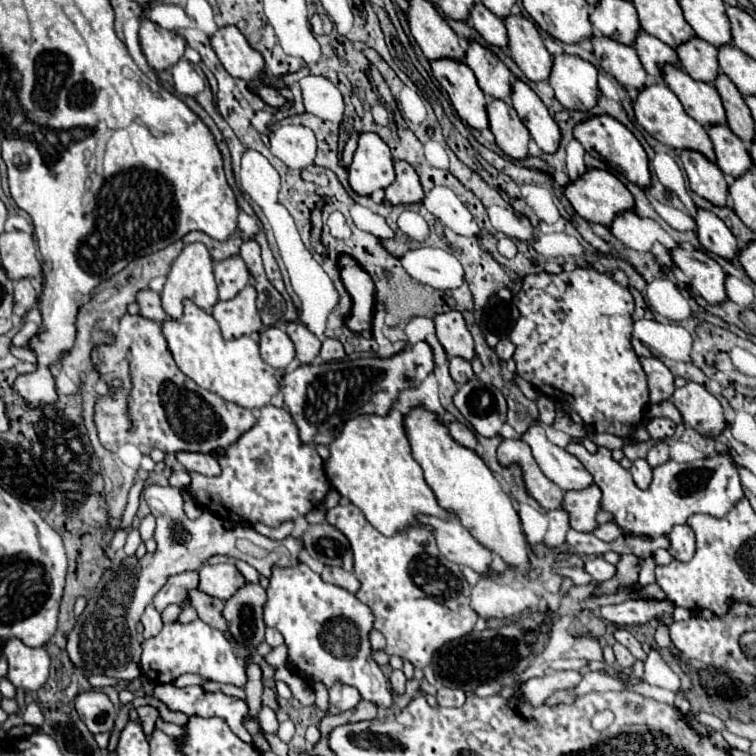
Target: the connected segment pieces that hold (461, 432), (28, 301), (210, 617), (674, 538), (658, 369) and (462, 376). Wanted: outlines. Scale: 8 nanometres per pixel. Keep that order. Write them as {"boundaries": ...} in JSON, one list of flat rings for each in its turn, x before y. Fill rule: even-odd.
{"boundaries":[[[448,423,450,427,450,435,464,447,468,449,476,449,478,447,478,439,476,439,476,433,472,429,468,429,466,425,462,423]],[[18,279,14,283,14,313,24,317,24,313,38,301,38,295,28,279]],[[188,591,188,599,186,605,194,607,198,613,198,619,202,619,204,623,220,629,222,633,226,633,226,621,222,617,222,609,224,609,224,601,222,599,214,599,210,595,206,595,204,591]],[[678,525,670,535,666,535,670,541,668,553,678,561,690,561,694,557,694,531,688,525]],[[640,357,640,365,648,375,650,403,660,403,664,399,670,399,674,393,674,375,668,371,668,367,656,357]],[[452,357,450,359,450,375,456,383,466,383,470,379,474,379,474,371,472,371,472,365,470,361,466,359,458,359,458,357]]]}

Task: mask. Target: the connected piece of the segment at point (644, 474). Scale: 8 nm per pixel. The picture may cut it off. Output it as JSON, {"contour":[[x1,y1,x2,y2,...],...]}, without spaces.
{"contour":[[636,459,630,467,630,473,640,489,648,489,648,485,652,481,652,467,646,463,646,459]]}

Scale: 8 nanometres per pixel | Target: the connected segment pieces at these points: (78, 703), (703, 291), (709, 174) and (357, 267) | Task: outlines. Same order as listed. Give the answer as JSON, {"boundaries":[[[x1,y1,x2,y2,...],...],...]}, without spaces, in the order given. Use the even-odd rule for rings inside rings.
{"boundaries":[[[90,689,78,693,78,697,74,699,74,707,90,733,96,735,114,727,116,709,104,691]],[[684,247,672,249,670,255,672,255,672,261,690,279,692,291,700,293,712,305,722,303,726,299,726,291,724,291,726,273,712,257,708,257,700,249,688,251]],[[692,149,680,151,680,161,684,165,684,171,694,193,698,193,714,205,726,205,728,183,716,163,708,161,702,153]],[[340,255,338,269,346,291,352,297,350,315,346,317,346,327,354,333,364,333,372,329,372,315,374,315,374,281,368,271,352,257]]]}

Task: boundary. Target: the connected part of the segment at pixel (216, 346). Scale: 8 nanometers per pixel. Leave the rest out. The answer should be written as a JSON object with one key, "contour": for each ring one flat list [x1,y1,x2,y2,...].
{"contour":[[184,299,182,319,168,317,162,323,162,333,180,371,202,389,208,389,222,399,246,409,264,407,278,393,274,369,260,359,256,341,252,337,226,341,218,329,216,319,208,311,202,311,196,303,190,303,190,299]]}

